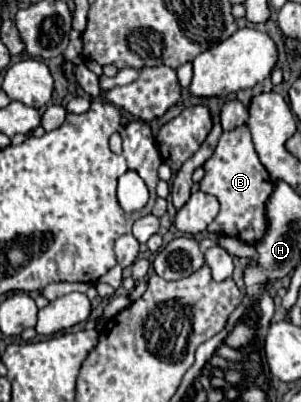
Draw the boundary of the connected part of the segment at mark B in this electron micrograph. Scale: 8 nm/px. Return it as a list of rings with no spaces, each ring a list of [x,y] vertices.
[[[241,126],[235,128],[233,132],[223,132],[213,156],[203,164],[203,168],[205,176],[199,182],[201,190],[217,196],[217,200],[221,202],[219,216],[213,220],[213,224],[209,224],[207,232],[235,236],[247,244],[255,244],[265,234],[267,228],[265,202],[273,192],[273,182],[265,166],[259,162],[259,156],[249,136],[249,128]]]

